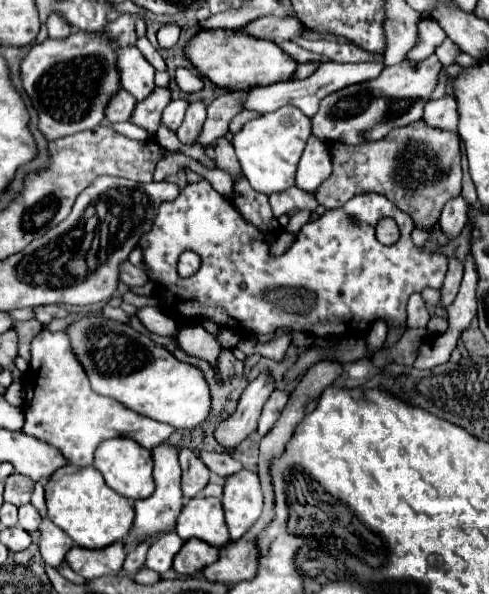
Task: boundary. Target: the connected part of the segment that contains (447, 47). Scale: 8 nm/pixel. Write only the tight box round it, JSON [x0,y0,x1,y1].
[435,38,461,67]

